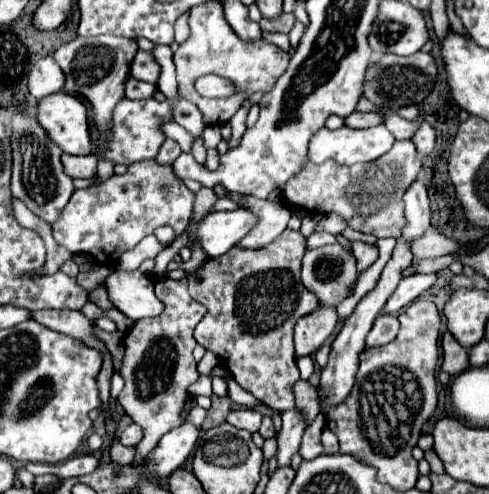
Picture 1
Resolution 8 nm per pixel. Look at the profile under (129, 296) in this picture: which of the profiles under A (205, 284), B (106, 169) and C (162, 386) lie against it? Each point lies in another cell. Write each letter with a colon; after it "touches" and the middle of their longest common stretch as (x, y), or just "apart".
A: apart
B: apart
C: touches (158, 298)

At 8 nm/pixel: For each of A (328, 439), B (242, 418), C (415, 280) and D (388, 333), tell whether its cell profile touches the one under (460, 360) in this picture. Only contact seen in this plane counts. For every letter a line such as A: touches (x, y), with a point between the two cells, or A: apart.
A: apart
B: apart
C: apart
D: apart

